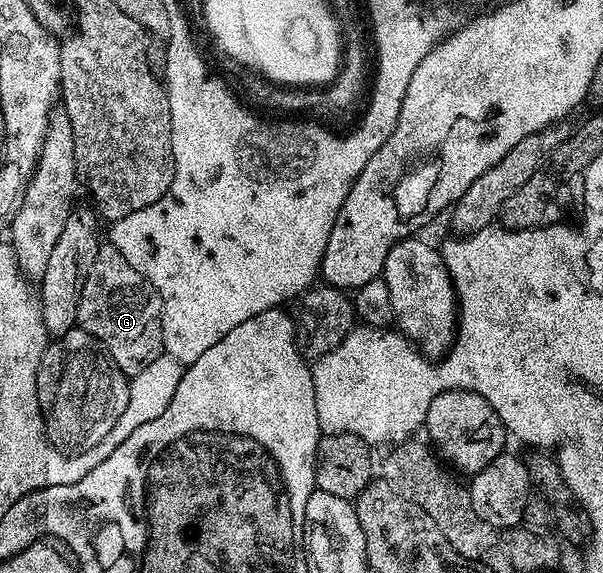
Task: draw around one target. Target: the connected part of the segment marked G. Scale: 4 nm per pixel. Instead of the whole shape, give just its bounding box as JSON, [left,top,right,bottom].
[76,240,164,376]

